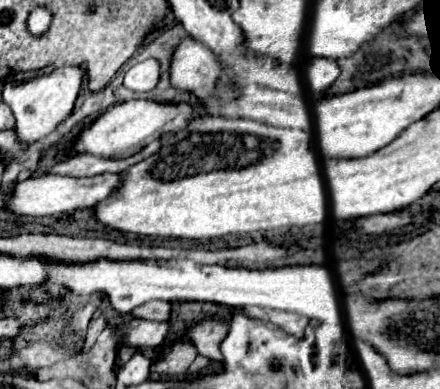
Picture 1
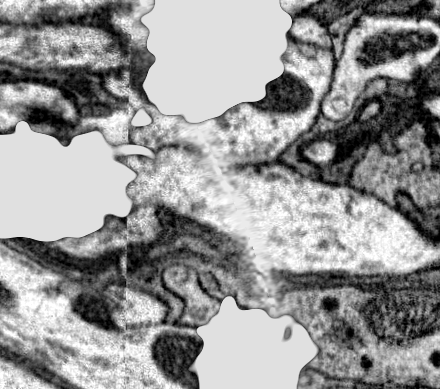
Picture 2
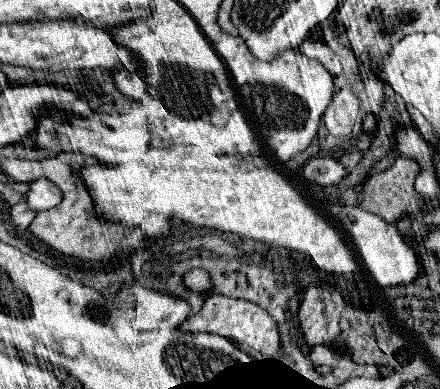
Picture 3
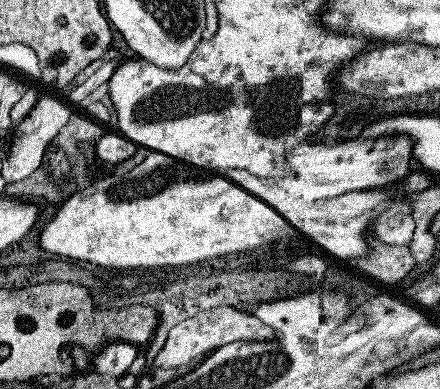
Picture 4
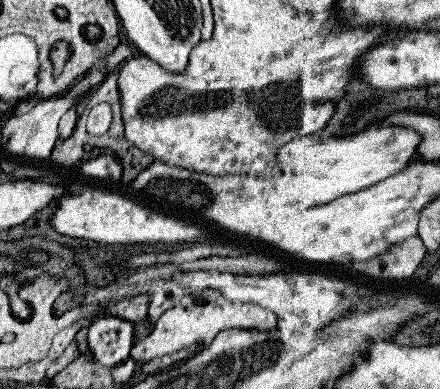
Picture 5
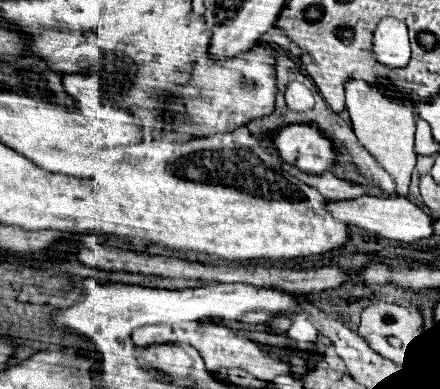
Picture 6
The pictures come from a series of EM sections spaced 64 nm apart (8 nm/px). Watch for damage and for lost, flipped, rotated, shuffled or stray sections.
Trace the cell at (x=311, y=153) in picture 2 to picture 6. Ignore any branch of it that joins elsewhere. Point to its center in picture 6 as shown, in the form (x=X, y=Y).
(x=299, y=145)

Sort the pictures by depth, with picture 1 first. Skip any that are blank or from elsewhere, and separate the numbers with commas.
1, 6, 5, 4, 3, 2

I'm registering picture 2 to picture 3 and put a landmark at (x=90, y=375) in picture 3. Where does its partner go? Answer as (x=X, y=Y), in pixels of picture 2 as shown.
(x=80, y=370)

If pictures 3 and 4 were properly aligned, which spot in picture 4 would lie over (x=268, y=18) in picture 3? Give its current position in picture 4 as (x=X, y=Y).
(x=173, y=23)

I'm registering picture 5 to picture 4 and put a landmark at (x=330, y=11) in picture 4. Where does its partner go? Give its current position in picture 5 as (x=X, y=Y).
(x=329, y=12)

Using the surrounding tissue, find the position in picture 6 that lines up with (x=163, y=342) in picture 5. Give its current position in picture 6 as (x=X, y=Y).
(x=247, y=361)

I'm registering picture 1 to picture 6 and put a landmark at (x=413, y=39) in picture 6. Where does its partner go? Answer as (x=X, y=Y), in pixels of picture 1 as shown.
(x=20, y=18)

